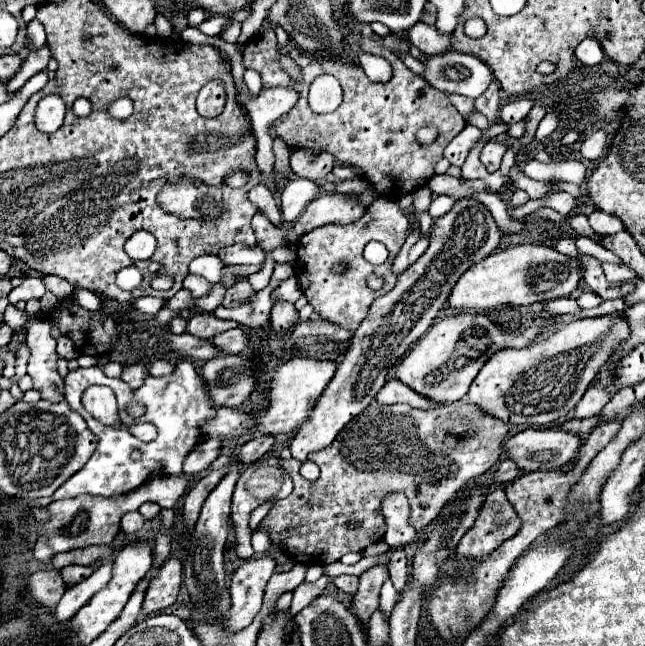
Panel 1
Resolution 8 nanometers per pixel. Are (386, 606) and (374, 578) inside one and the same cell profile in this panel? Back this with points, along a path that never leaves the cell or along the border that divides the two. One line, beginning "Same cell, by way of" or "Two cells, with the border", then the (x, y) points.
Two cells, with the border (379, 609), (380, 590), (381, 587), (384, 585), (384, 582), (389, 577)

